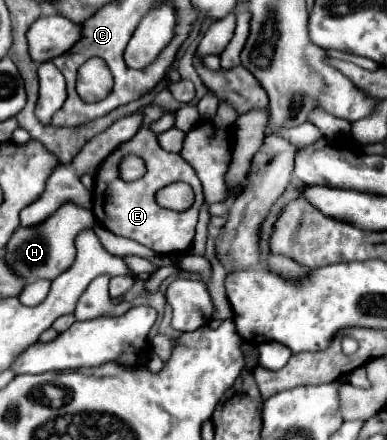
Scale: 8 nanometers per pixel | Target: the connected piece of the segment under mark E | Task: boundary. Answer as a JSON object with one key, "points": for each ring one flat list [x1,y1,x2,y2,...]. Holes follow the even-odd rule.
{"points":[[147,105,147,107,143,107,143,113,145,113,145,125,139,129,137,137,133,137,125,145,119,145,117,151,113,151,101,163,101,169,97,169,97,175,95,175,97,181,93,187,93,213,99,219,99,223,105,229,109,229,111,233,125,237,125,239,133,239,133,241,153,249,155,253,161,253,161,255,185,253,191,247,191,239,195,235,195,225,197,225,197,217,199,217,199,207,203,205,201,181,197,179,191,165,181,155,161,149,157,143,157,135,153,135,149,131,149,123,157,121,163,115,163,111,159,107],[121,155,139,155,145,161,145,169,147,169,145,175,135,181,123,181,119,177],[173,181,185,181,193,187,195,203,191,205,191,209,179,213,179,211,171,211,171,209,157,205,155,193]]}

